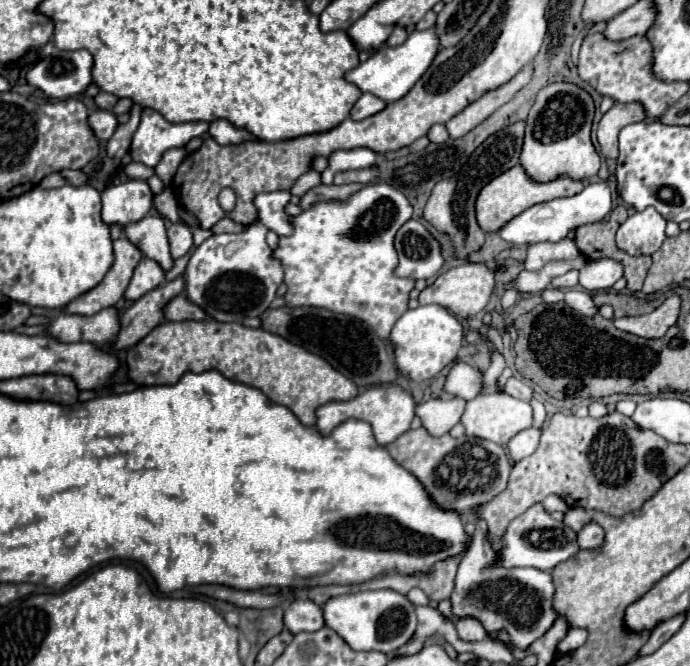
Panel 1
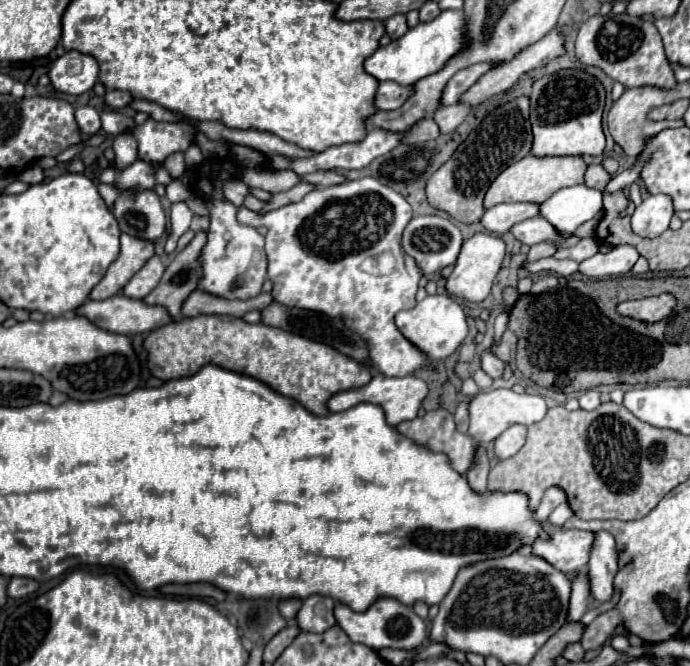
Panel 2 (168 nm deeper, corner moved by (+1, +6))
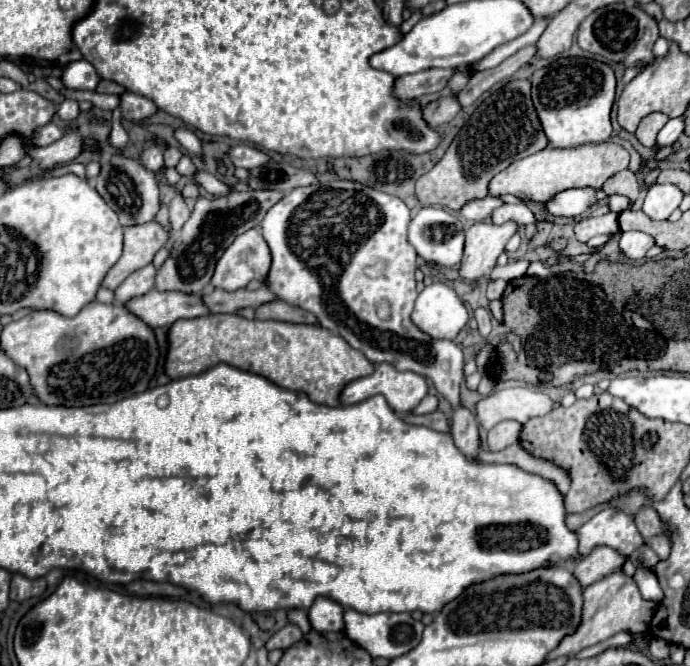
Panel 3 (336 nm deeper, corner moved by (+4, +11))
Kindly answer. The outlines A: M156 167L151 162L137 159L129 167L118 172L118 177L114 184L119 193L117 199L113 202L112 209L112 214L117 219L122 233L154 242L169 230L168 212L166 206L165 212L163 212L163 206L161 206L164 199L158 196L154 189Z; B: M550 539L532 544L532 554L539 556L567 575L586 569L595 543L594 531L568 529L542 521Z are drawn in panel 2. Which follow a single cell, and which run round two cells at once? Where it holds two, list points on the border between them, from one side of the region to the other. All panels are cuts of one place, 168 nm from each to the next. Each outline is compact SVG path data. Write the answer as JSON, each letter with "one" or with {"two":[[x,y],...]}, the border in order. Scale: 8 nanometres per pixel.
{"A":{"two":[[153,189],[128,188],[119,191]]},"B":"one"}

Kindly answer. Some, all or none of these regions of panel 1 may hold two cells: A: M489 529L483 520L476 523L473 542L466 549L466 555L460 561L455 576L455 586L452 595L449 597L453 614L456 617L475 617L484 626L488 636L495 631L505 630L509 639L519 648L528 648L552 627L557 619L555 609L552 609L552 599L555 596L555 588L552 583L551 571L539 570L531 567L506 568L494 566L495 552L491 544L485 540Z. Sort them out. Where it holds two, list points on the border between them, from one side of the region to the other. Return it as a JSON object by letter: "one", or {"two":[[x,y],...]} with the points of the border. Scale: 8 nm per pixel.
{"A":"one"}

